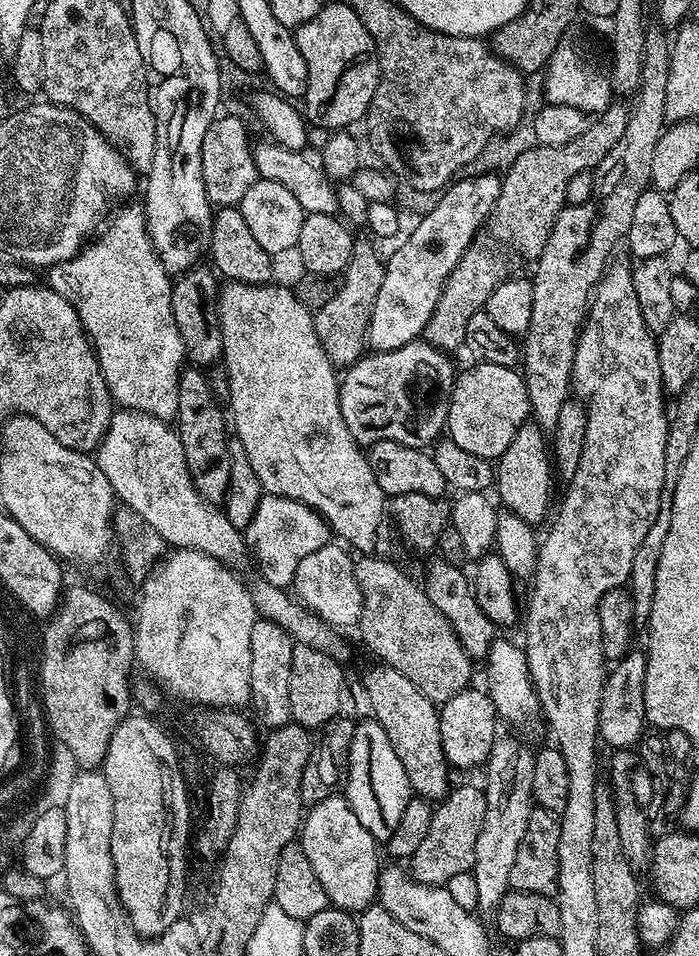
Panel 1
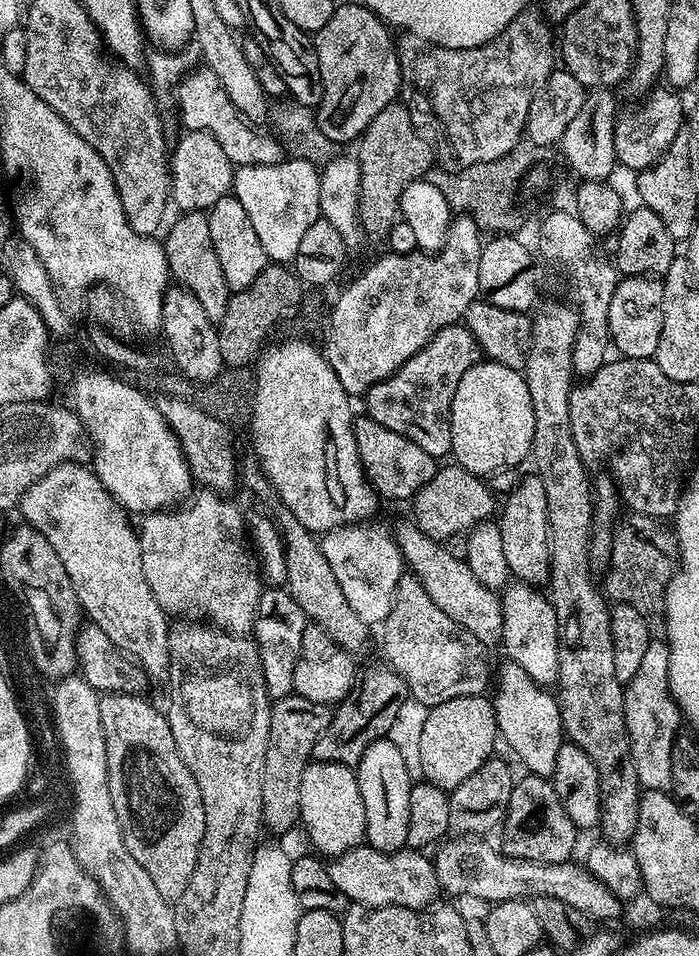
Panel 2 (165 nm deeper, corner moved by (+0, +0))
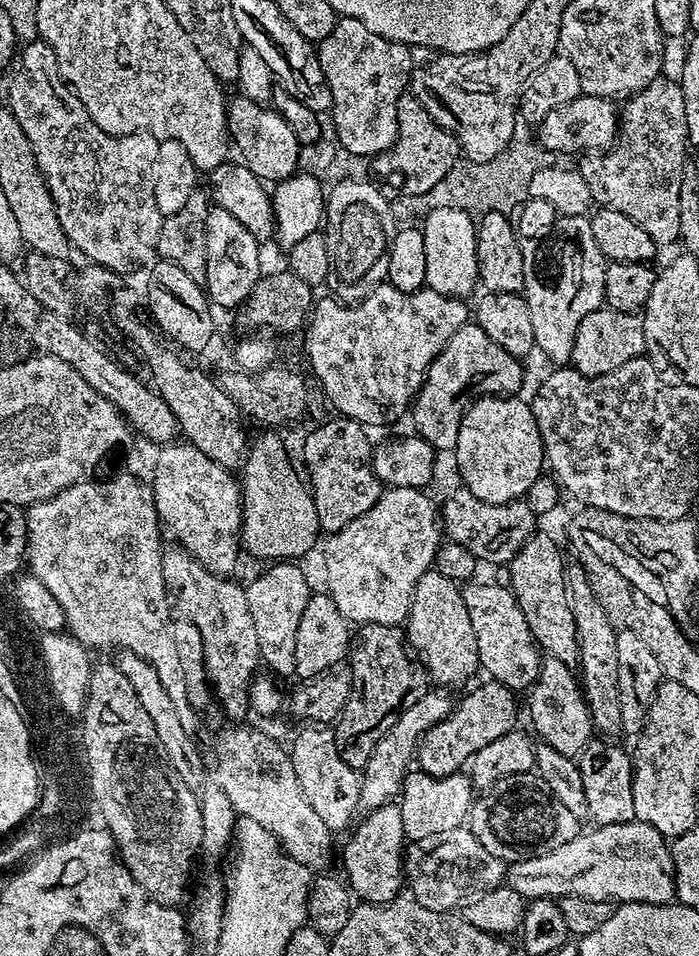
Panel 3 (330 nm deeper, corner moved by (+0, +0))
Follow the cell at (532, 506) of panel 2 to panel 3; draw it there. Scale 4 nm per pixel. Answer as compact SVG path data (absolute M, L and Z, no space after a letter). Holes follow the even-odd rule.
M543 530L537 531L520 547L520 553L512 559L512 563L506 568L509 580L507 583L518 602L518 610L522 610L522 614L526 618L526 626L530 626L530 634L536 639L537 645L549 657L561 659L562 662L572 666L580 659L580 646L576 636L574 610L570 608L568 601L568 583L564 577L565 571L566 559L564 560L563 554L560 553L559 546Z

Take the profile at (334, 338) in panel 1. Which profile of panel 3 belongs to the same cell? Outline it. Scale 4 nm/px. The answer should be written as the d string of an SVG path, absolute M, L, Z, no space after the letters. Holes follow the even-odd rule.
M405 90L398 98L398 134L392 147L386 152L380 152L371 157L370 168L373 173L380 176L400 176L404 183L405 193L421 193L432 190L441 182L446 174L461 159L462 153L458 142L418 102L418 98L411 91Z

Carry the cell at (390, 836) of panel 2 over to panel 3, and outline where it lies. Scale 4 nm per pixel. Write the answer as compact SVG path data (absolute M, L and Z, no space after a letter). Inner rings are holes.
M399 803L383 804L381 808L374 809L363 818L364 821L361 819L355 825L356 833L349 838L348 845L344 848L343 875L346 877L348 887L363 903L385 904L401 895L406 884L404 874L406 837L402 830Z

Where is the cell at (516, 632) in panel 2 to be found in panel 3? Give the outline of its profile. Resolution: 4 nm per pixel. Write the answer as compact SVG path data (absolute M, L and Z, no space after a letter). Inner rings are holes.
M545 657L541 661L540 676L529 688L527 696L528 712L541 736L539 739L566 757L577 757L593 737L594 729L583 689L571 665L561 659Z

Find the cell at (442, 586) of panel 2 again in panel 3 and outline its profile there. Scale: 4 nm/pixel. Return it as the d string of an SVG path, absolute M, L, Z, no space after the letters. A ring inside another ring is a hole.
M468 582L462 591L466 611L470 614L470 626L474 626L474 638L478 638L478 658L483 671L493 680L513 690L528 690L540 676L542 652L536 639L526 626L522 610L514 598L511 587L500 584L476 584Z

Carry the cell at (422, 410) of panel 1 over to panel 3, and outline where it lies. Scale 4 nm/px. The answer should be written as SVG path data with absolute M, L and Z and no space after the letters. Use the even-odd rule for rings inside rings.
M475 322L463 324L446 342L446 346L434 358L424 377L424 384L412 402L410 417L416 423L415 435L422 437L437 453L451 453L458 442L458 426L466 407L464 395L471 384L492 384L491 393L495 396L511 396L519 393L524 384L524 368L521 357L506 354L498 342L493 342Z

